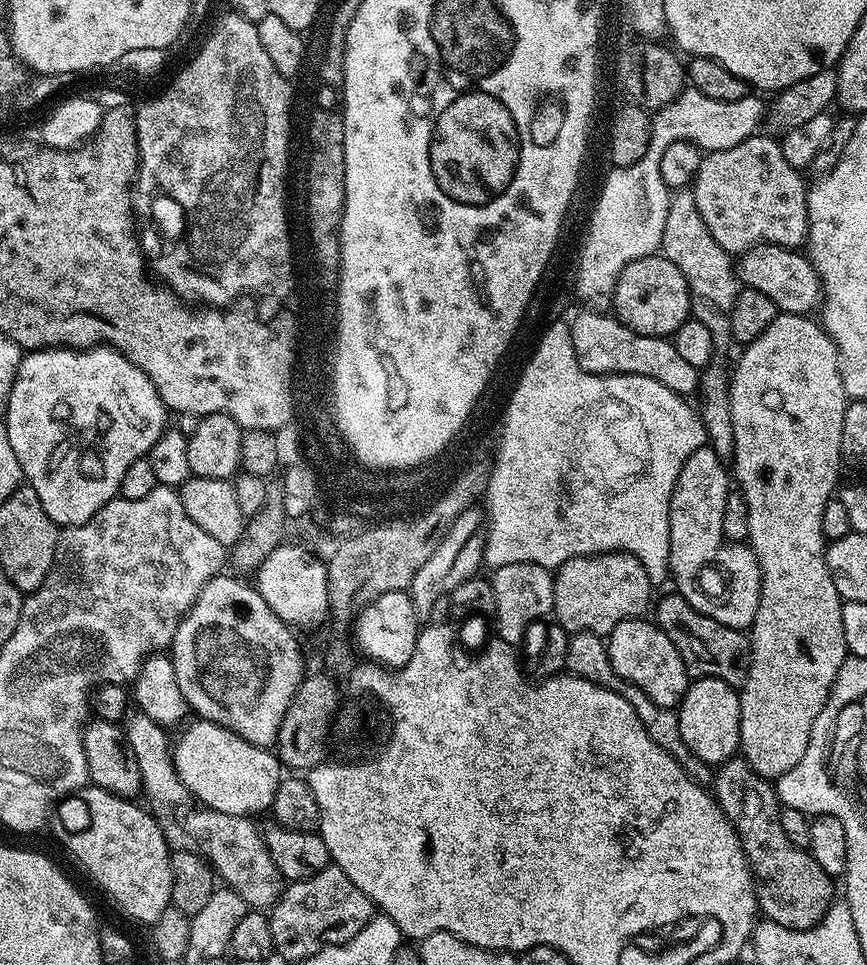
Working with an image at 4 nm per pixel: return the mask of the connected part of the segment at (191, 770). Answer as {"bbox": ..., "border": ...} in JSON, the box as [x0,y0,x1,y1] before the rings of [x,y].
{"bbox":[172,719,282,817],"border":[[[193,719],[193,724],[185,723],[179,729],[180,737],[175,737],[172,749],[172,764],[178,778],[184,783],[184,791],[205,808],[213,808],[222,814],[255,817],[255,812],[267,813],[274,802],[274,794],[282,779],[282,765],[276,758],[275,751],[259,748],[246,742],[228,728],[218,726],[209,720]]]}

